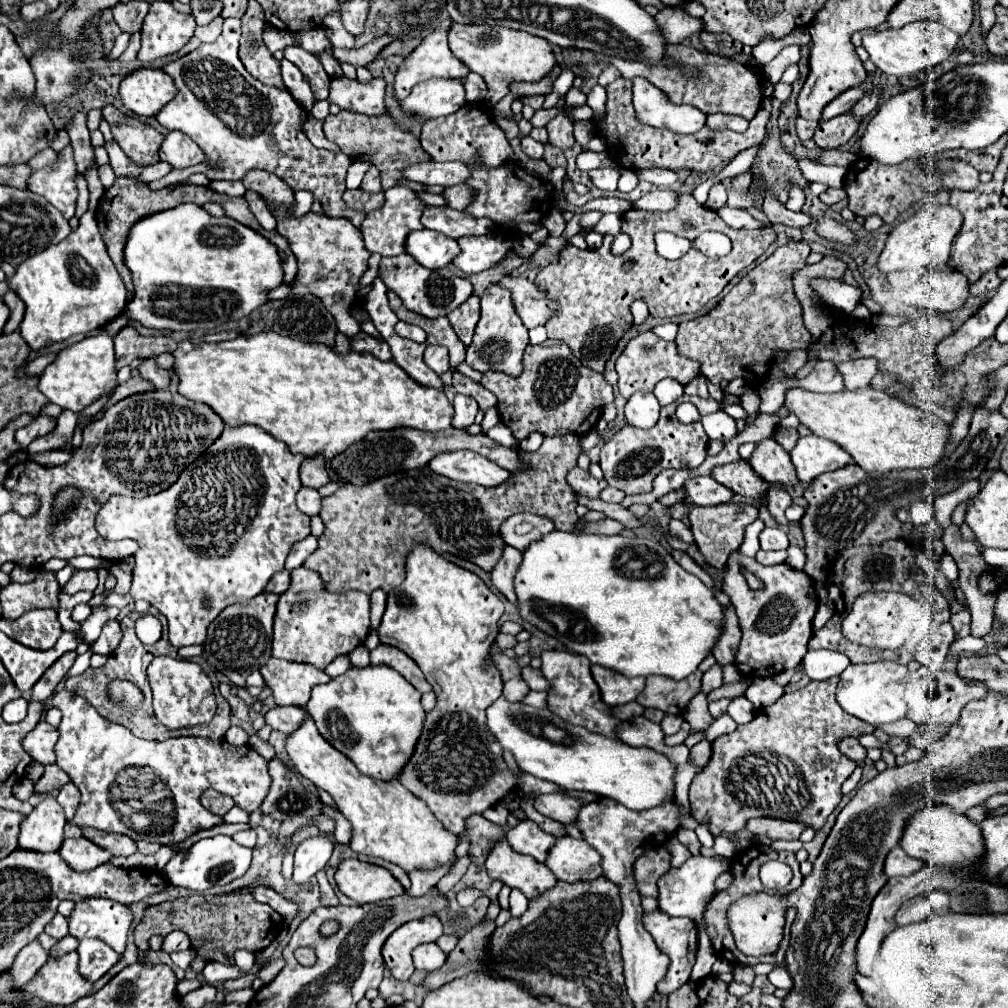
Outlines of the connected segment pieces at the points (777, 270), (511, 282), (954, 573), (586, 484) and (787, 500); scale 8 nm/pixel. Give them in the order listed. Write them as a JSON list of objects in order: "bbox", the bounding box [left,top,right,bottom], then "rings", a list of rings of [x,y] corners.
[{"bbox":[676,242,812,384],"rings":[[[790,242],[780,246],[770,258],[750,270],[742,280],[706,314],[690,322],[680,322],[676,350],[700,362],[700,372],[714,384],[746,378],[748,382],[762,380],[762,372],[772,360],[774,350],[808,348],[812,334],[804,328],[802,304],[796,300],[792,276],[796,268],[804,267],[810,246]]]},{"bbox":[498,276,556,328],"rings":[[[504,276],[498,282],[502,288],[508,288],[512,294],[514,312],[522,318],[526,328],[534,328],[538,324],[546,324],[546,320],[554,314],[556,304],[552,304],[544,292],[538,290],[536,284],[516,278],[516,276]]]},{"bbox":[939,552,958,582],"rings":[[[945,552],[943,554],[940,559],[939,566],[943,574],[950,582],[953,582],[958,578],[958,568],[953,558],[948,553]]]},{"bbox":[568,468,606,498],"rings":[[[580,468],[570,470],[568,474],[568,484],[578,496],[588,496],[588,498],[598,498],[600,492],[606,488],[604,480],[596,480],[590,472],[584,472]]]},{"bbox":[766,486,792,524],"rings":[[[772,486],[770,492],[768,492],[768,500],[766,500],[766,506],[772,514],[772,518],[778,522],[778,524],[790,524],[784,516],[784,510],[792,504],[792,498],[790,494],[784,490],[784,488],[776,488]]]}]

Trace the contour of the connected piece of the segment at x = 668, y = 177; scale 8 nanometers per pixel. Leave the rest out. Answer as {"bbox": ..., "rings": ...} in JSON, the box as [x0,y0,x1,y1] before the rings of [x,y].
{"bbox":[636,168,678,185],"rings":[[[663,168],[636,170],[636,174],[640,181],[648,181],[654,185],[657,183],[672,185],[674,181],[678,181],[678,176],[674,171]]]}

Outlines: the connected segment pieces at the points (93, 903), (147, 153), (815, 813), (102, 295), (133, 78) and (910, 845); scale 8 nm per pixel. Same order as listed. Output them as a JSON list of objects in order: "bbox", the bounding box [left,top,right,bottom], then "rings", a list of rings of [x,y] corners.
[{"bbox":[68,898,132,954],"rings":[[[88,898],[76,902],[68,918],[68,928],[70,934],[78,940],[100,938],[118,954],[122,954],[126,948],[130,922],[132,912],[128,910],[128,906],[112,900]]]},{"bbox":[102,106,164,166],"rings":[[[104,106],[102,116],[108,120],[114,140],[134,164],[152,166],[160,160],[158,152],[164,136],[158,130],[132,116],[126,116],[114,106]]]},{"bbox":[690,678,874,832],"rings":[[[828,678],[822,682],[812,680],[808,686],[782,694],[772,706],[762,708],[762,712],[734,732],[718,736],[712,742],[712,758],[702,772],[698,772],[690,784],[690,804],[696,820],[710,820],[710,832],[738,832],[744,828],[746,820],[754,816],[796,820],[814,830],[820,830],[828,814],[842,800],[842,782],[852,774],[856,762],[842,756],[838,750],[838,740],[844,736],[860,736],[864,732],[872,734],[874,726],[850,716],[836,702],[838,678]]]},{"bbox":[6,210,126,350],"rings":[[[92,210],[80,218],[80,226],[68,238],[24,260],[6,282],[26,304],[20,332],[32,350],[74,334],[88,334],[108,324],[126,306],[124,282],[106,252]]]},{"bbox":[120,68,176,116],"rings":[[[136,68],[120,82],[122,104],[142,116],[156,116],[174,94],[176,86],[170,76],[156,68]]]},{"bbox":[900,806,984,866],"rings":[[[928,806],[918,812],[914,812],[908,818],[908,826],[904,826],[900,848],[912,856],[920,858],[930,866],[972,866],[974,860],[978,860],[984,852],[984,840],[978,824],[972,824],[966,814],[952,812],[948,806]]]}]

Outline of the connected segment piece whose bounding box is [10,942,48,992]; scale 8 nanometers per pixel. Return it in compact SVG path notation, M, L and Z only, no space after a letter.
M32 942L20 950L16 956L12 968L10 968L10 978L12 978L12 992L20 990L32 976L38 972L38 968L46 962L48 952L42 950L38 942Z

